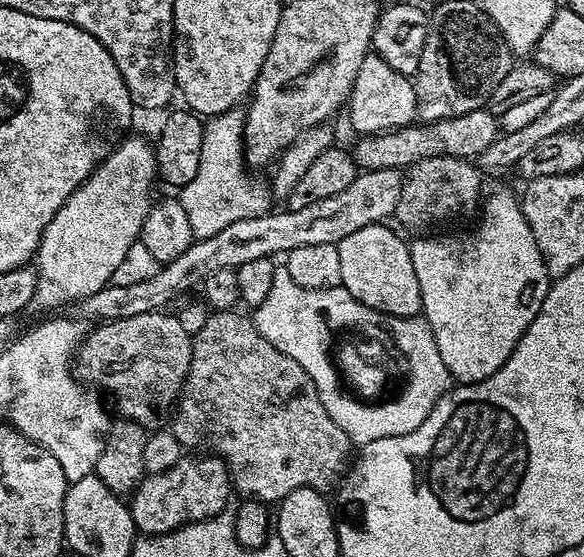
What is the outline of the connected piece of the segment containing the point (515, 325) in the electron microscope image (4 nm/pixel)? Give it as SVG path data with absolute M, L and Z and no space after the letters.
M502 188L499 192L494 192L489 196L490 193L484 200L487 220L475 232L470 232L467 236L430 236L427 240L413 241L410 244L412 270L416 270L416 278L420 282L421 315L428 322L428 326L436 338L436 350L440 350L440 358L444 358L444 366L448 366L451 381L458 384L479 384L484 378L496 374L496 370L500 370L500 366L504 366L504 362L508 362L512 350L516 350L520 338L528 330L528 326L532 326L532 318L536 318L536 314L540 314L540 306L544 306L544 298L552 283L552 277L546 273L544 258L536 246L536 238L532 238L532 230L522 213L519 197L515 193L513 196L506 188Z

